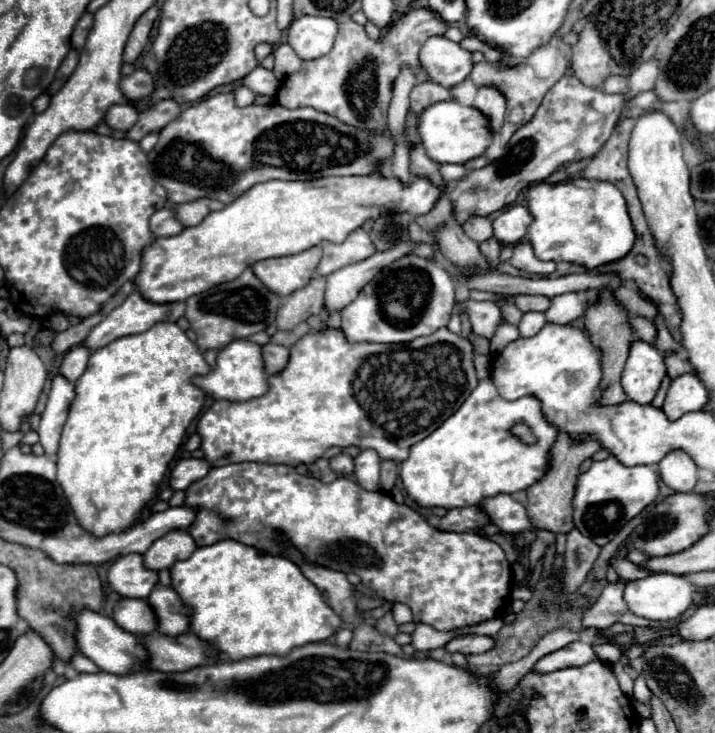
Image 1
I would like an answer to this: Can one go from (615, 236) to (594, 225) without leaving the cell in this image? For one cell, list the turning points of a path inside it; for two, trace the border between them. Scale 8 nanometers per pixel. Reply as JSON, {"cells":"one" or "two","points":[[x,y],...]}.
{"cells":"one","points":[[605,236]]}

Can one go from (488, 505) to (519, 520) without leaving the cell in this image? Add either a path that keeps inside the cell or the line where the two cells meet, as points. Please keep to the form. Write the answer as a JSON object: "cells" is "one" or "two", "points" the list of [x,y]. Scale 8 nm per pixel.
{"cells":"one","points":[[499,522]]}

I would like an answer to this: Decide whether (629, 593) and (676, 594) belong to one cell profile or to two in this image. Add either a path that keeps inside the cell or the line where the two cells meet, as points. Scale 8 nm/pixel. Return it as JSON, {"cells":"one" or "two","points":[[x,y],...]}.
{"cells":"one","points":[[655,601]]}

